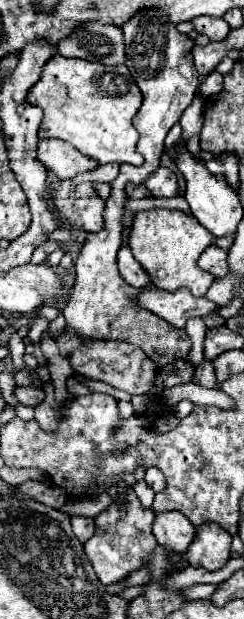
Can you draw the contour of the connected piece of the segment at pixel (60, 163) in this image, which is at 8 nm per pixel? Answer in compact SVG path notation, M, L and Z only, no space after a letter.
M40 140L38 142L38 160L60 180L74 178L80 172L96 170L100 164L76 152L68 142L62 140Z

